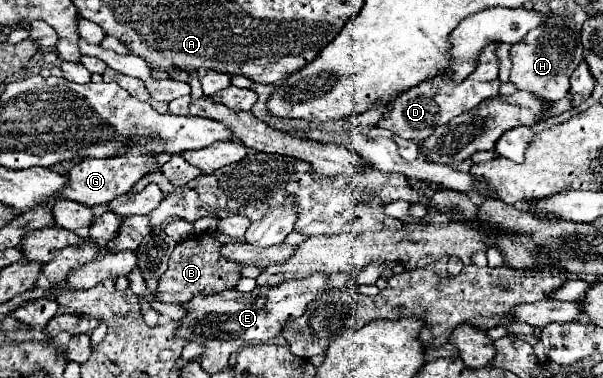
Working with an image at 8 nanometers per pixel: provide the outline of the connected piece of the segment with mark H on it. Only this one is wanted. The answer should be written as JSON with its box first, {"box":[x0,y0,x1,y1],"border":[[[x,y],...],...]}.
{"box":[510,16,584,104],"border":[[[550,16],[546,20],[546,24],[530,30],[520,42],[512,44],[510,58],[512,58],[510,82],[518,90],[526,90],[526,92],[534,94],[544,104],[558,102],[570,90],[570,82],[568,82],[570,74],[584,60],[580,32],[578,32],[574,20],[570,20],[566,16]]]}

